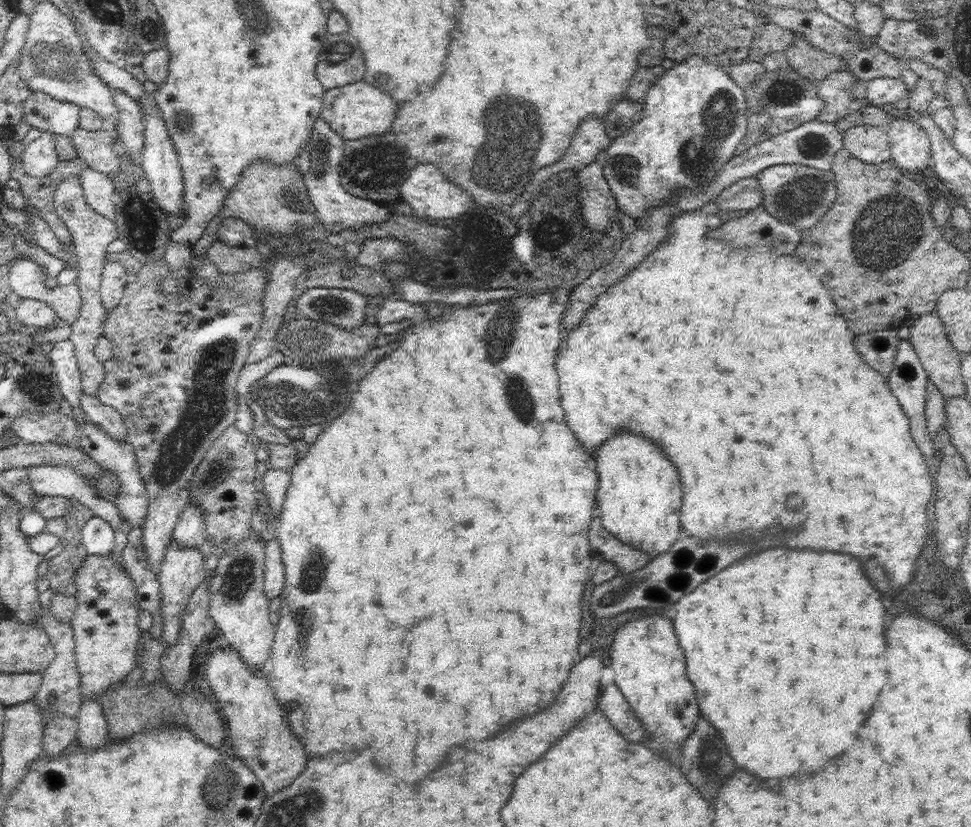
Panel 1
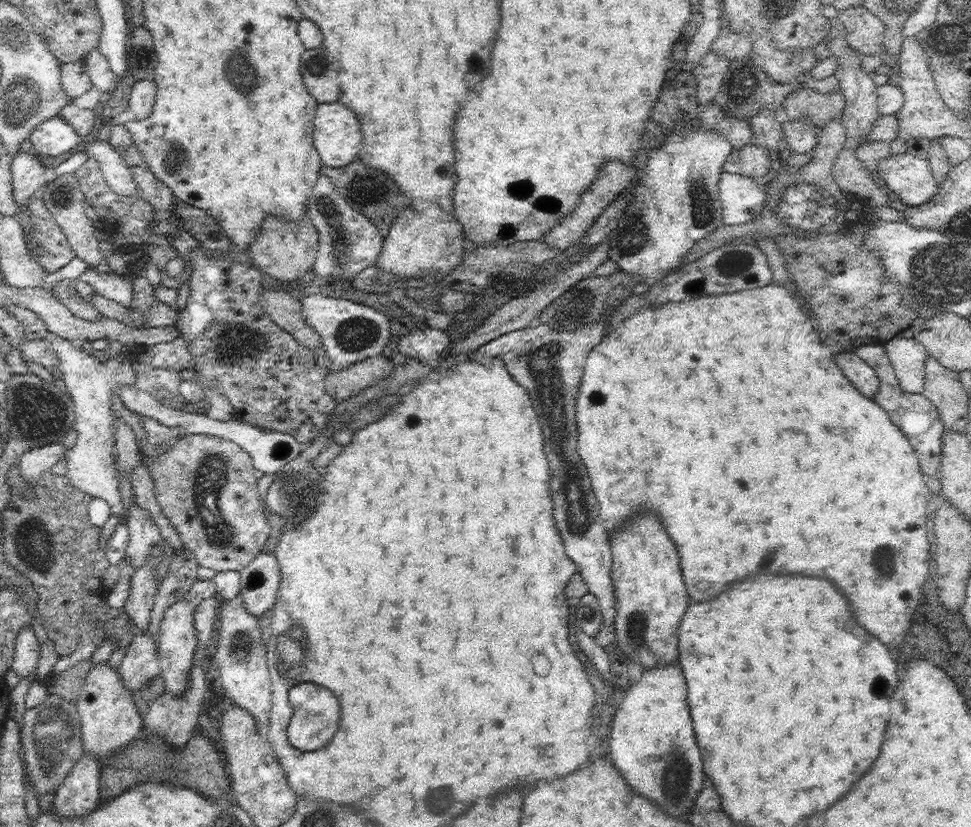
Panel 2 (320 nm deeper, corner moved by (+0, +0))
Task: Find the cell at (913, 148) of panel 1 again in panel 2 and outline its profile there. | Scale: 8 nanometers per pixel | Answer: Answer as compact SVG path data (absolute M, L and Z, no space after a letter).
M890 155L879 161L876 173L908 207L925 204L939 192L926 156Z

